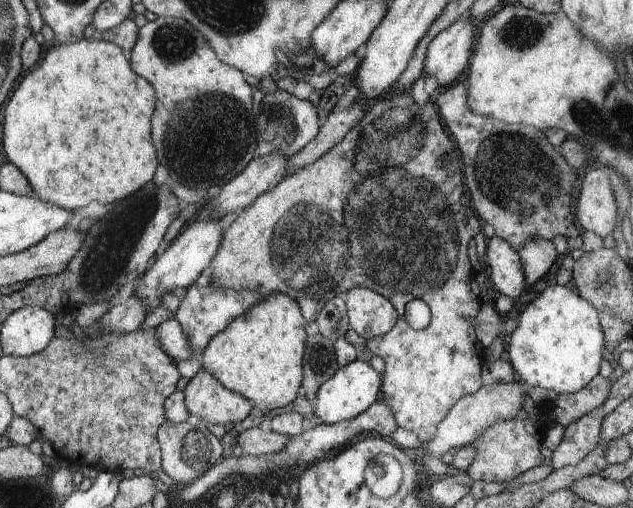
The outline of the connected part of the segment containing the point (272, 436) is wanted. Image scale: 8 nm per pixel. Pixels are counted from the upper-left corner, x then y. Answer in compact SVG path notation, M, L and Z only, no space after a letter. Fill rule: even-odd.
M256 427L242 432L240 438L238 438L238 445L240 445L244 454L252 456L280 452L280 450L286 448L288 442L290 442L290 437L288 436L274 431L265 432Z

